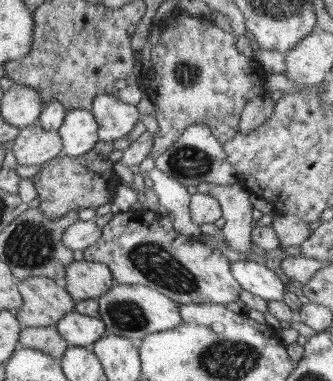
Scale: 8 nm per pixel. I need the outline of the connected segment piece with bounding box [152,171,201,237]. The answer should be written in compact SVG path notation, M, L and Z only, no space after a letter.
M154 171L152 179L159 203L168 210L175 231L184 236L199 236L200 225L191 219L189 211L193 190L165 173Z

